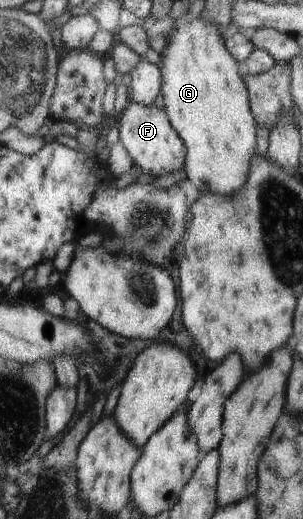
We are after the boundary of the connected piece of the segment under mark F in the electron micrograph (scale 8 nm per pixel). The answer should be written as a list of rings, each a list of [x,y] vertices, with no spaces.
[[[130,100],[128,107],[122,112],[120,117],[120,133],[122,143],[142,173],[149,172],[153,177],[159,178],[162,175],[185,169],[188,158],[188,144],[179,135],[179,131],[173,125],[166,108],[161,109],[159,105],[141,105]]]

